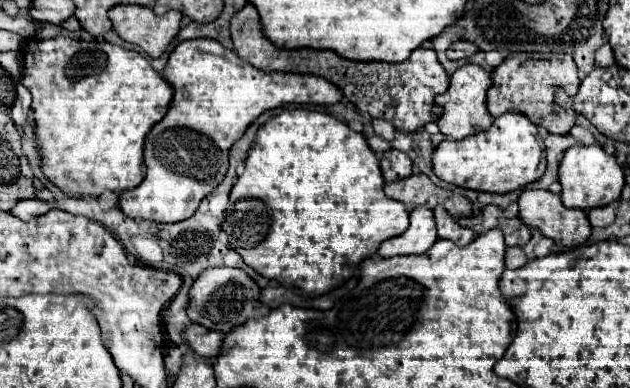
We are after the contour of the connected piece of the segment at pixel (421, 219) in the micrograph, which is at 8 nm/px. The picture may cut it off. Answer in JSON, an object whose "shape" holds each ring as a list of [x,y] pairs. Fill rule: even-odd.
{"shape":[[[415,207],[411,211],[411,225],[409,229],[393,239],[387,239],[379,247],[381,257],[395,257],[395,255],[421,255],[437,241],[437,227],[433,219],[433,211],[427,207]]]}

